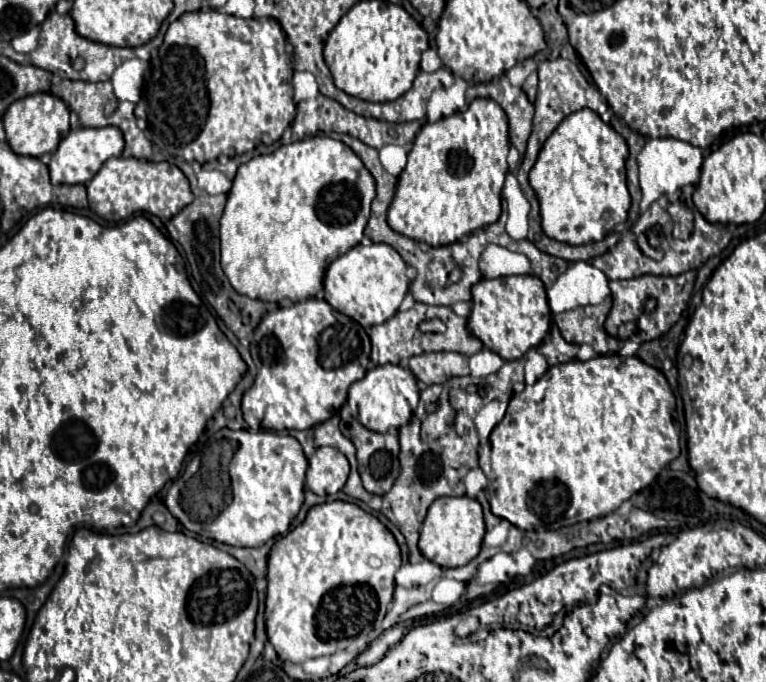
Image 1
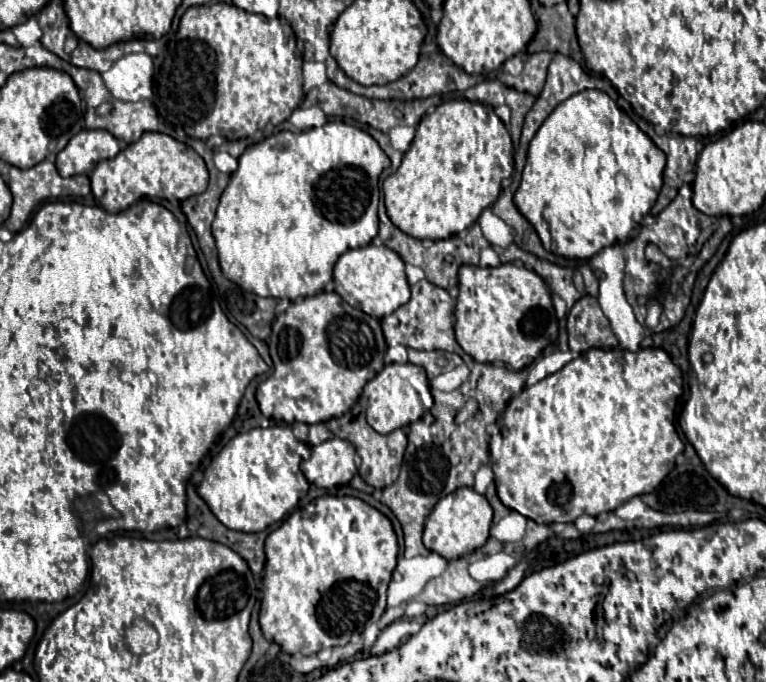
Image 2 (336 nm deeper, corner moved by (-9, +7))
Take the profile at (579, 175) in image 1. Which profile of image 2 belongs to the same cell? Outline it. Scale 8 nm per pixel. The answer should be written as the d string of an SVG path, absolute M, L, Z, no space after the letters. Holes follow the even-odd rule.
M591 89L571 95L535 133L521 185L515 193L517 209L535 225L543 247L569 259L589 259L601 249L625 241L651 211L663 185L665 153L625 115L607 93Z

